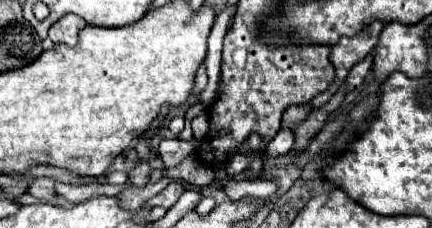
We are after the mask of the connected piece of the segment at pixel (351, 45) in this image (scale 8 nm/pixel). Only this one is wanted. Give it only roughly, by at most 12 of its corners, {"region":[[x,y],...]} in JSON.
{"region":[[372,22],[352,38],[332,46],[336,68],[332,88],[378,44],[382,22]]}

